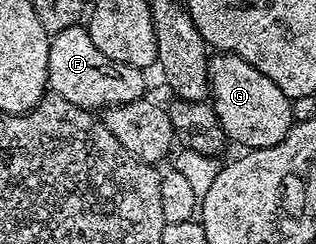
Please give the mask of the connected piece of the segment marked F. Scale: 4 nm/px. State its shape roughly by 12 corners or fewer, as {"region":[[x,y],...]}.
{"region":[[89,28],[50,38],[49,92],[105,111],[147,96],[143,70],[108,59]]}

